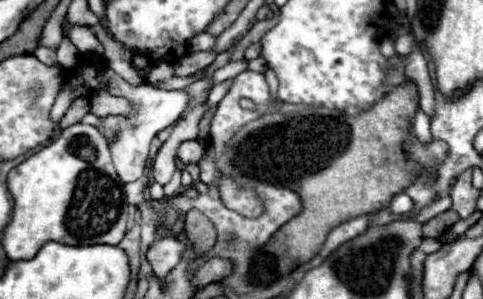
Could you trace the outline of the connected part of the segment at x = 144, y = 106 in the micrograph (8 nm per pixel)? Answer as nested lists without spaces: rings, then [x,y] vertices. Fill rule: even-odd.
[[[107,68],[104,71],[101,81],[101,88],[108,91],[112,95],[124,96],[132,101],[138,107],[138,113],[132,117],[104,117],[104,137],[110,143],[110,151],[112,151],[112,163],[118,171],[118,177],[122,179],[122,183],[130,183],[142,177],[144,167],[146,167],[146,159],[148,159],[148,147],[152,137],[162,131],[168,125],[174,125],[188,109],[190,105],[190,95],[182,89],[178,91],[166,91],[166,89],[156,89],[150,85],[142,85],[142,87],[132,87],[128,85],[114,71]],[[114,133],[118,133],[118,139],[112,141]]]

